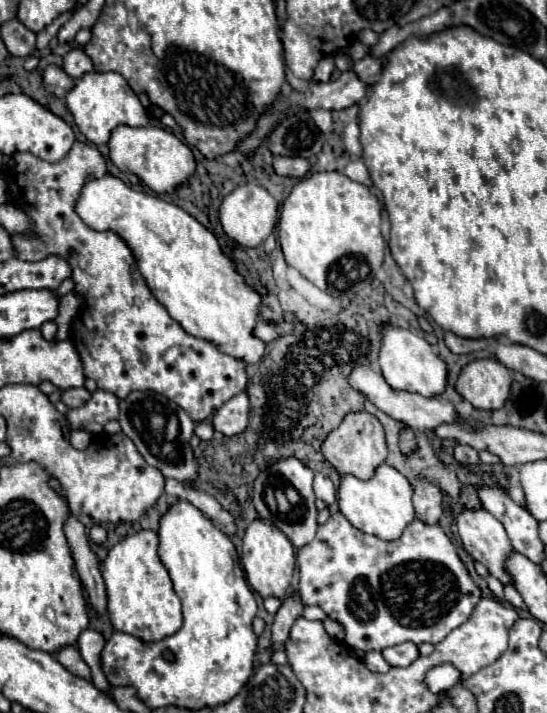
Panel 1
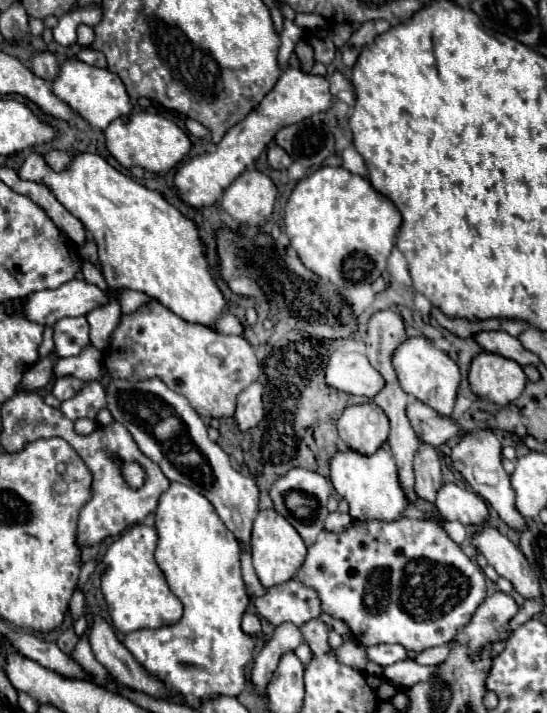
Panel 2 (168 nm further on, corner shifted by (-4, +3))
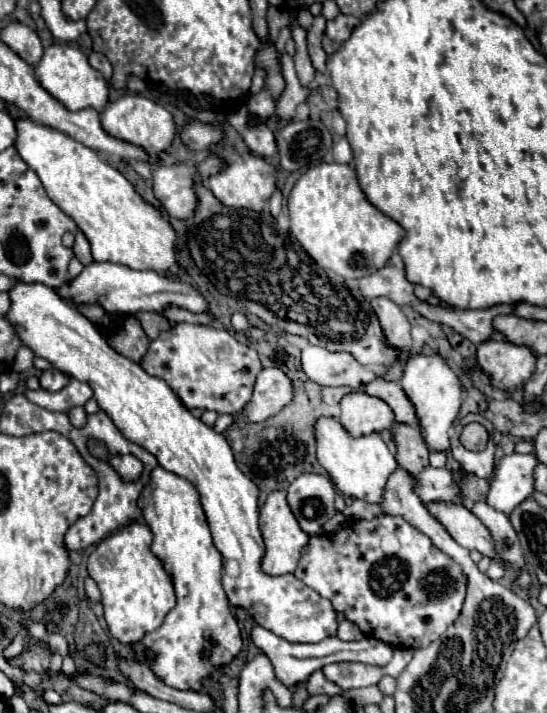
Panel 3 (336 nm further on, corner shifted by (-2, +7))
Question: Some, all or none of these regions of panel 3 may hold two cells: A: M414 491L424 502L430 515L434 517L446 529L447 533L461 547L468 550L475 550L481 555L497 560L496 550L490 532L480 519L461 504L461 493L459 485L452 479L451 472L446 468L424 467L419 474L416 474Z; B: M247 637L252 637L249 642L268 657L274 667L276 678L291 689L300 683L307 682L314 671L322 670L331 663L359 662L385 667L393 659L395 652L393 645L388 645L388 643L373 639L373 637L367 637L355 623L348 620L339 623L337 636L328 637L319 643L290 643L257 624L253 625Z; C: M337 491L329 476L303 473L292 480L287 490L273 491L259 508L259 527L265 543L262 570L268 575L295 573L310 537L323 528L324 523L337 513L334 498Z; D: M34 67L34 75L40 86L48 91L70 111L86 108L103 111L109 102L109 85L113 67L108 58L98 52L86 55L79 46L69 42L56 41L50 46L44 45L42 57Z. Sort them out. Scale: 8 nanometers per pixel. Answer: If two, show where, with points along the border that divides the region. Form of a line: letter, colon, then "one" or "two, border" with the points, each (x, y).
A: two, border (424, 502), (440, 500), (460, 504)
B: two, border (337, 635), (346, 641), (366, 637)
C: two, border (287, 490), (287, 504), (299, 526), (310, 536)
D: two, border (87, 56), (88, 62), (109, 83)

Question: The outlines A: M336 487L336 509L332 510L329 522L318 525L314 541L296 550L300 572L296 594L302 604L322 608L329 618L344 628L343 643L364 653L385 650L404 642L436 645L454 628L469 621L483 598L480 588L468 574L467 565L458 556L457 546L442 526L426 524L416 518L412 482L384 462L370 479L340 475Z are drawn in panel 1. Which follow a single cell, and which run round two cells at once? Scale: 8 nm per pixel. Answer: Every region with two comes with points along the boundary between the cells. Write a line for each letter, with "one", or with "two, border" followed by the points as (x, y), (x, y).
A: two, border (335, 509), (355, 527), (386, 540), (397, 538), (416, 518)

